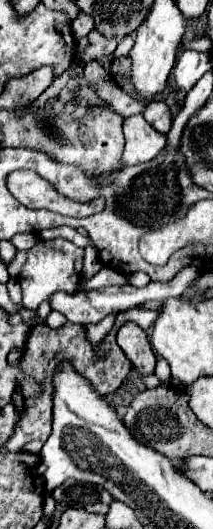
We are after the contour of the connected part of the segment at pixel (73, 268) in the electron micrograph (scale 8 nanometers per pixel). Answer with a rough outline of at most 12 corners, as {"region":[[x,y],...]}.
{"region":[[39,240],[20,273],[22,305],[38,309],[54,291],[74,293],[78,247]]}

